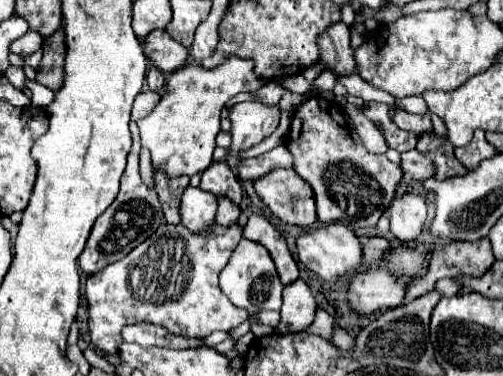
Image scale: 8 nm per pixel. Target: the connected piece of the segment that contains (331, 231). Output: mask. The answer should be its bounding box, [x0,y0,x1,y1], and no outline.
[297,222,363,284]

